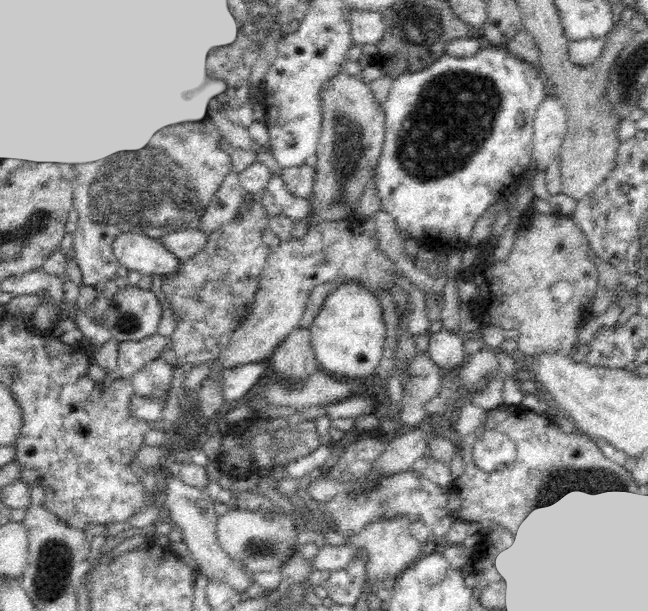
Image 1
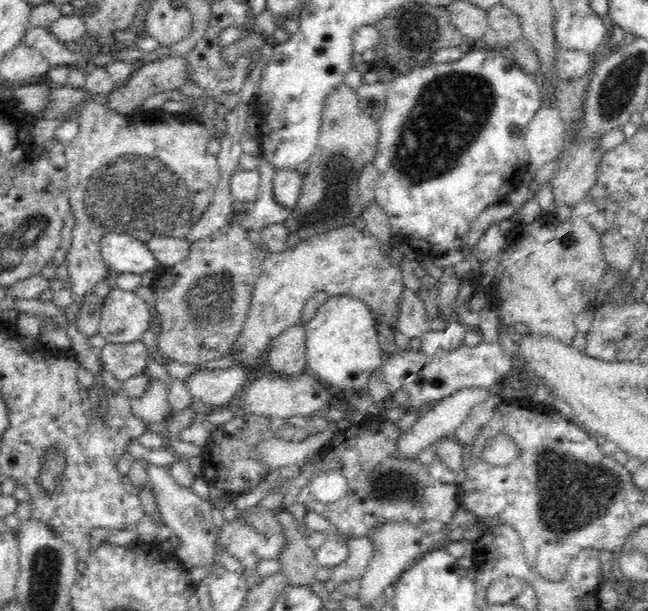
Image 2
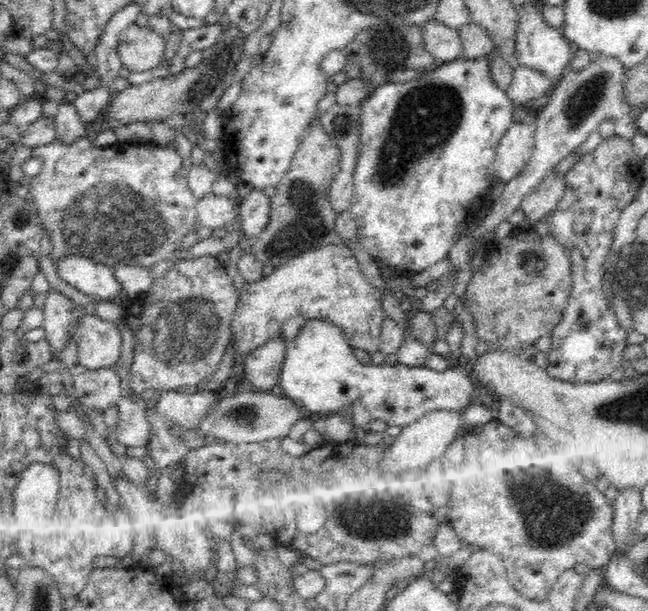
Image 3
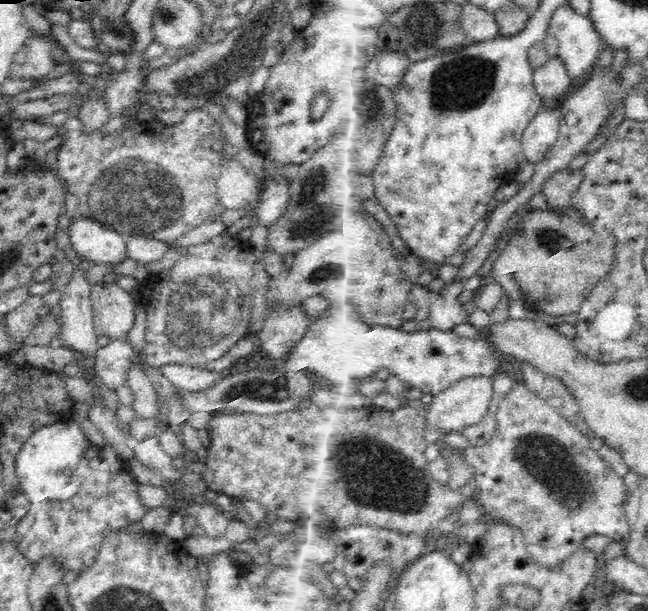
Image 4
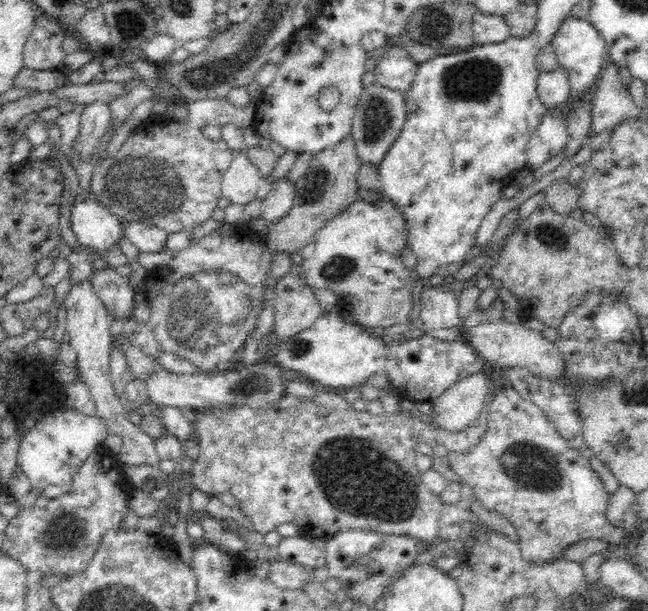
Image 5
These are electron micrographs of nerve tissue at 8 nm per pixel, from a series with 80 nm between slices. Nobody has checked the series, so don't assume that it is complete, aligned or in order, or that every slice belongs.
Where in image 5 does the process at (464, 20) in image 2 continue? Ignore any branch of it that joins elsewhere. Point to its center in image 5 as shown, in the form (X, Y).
(487, 29)

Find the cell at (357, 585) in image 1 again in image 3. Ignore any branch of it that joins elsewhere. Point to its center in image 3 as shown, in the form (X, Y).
(343, 580)

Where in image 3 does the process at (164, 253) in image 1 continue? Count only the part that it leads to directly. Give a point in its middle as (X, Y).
(94, 279)

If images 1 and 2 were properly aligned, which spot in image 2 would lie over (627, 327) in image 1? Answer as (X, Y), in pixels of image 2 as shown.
(633, 322)

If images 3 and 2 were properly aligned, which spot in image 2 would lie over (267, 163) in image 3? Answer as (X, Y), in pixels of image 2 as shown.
(295, 140)

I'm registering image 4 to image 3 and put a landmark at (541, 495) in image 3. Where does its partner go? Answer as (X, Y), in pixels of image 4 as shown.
(561, 470)

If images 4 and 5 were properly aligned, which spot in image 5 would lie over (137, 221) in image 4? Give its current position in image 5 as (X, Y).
(145, 213)

